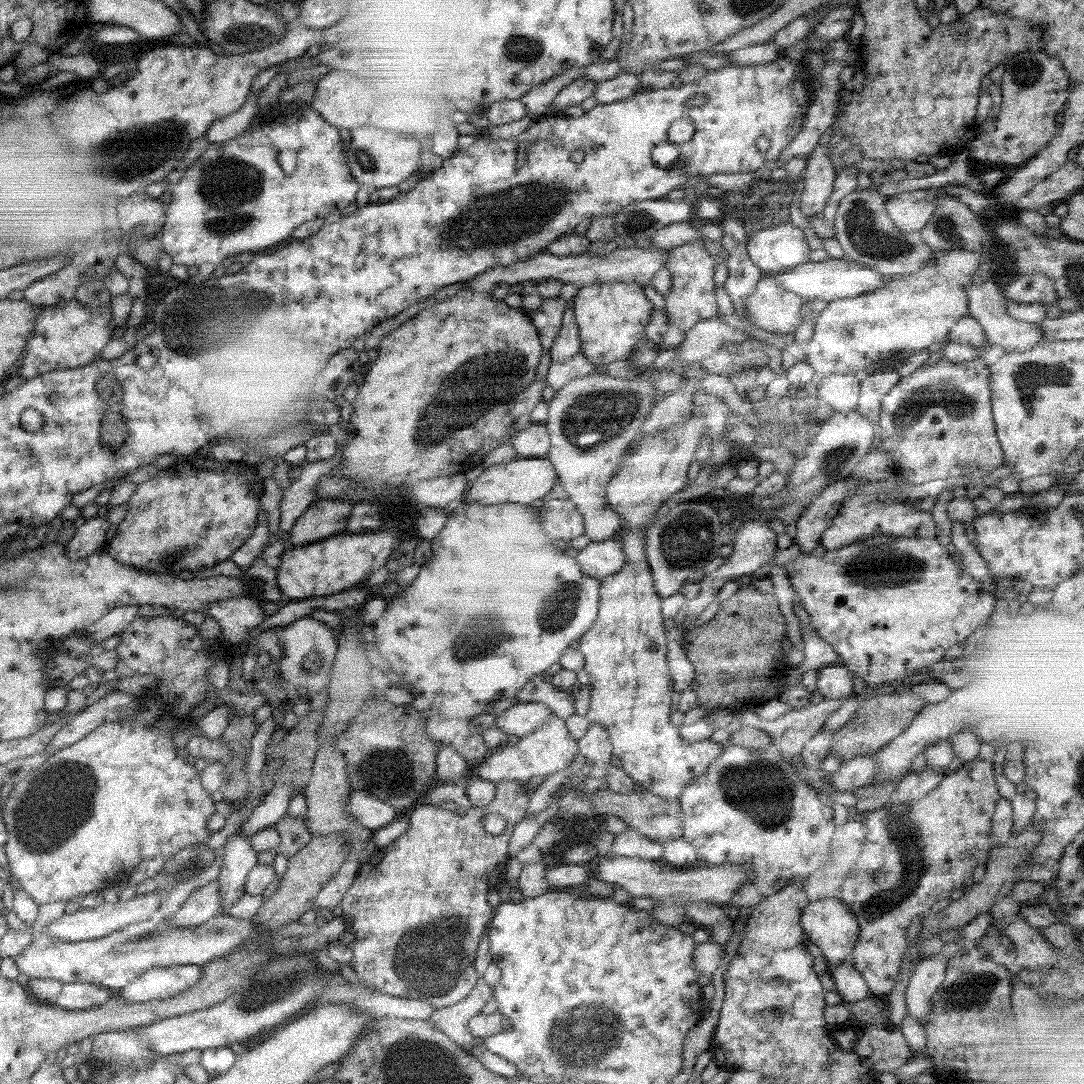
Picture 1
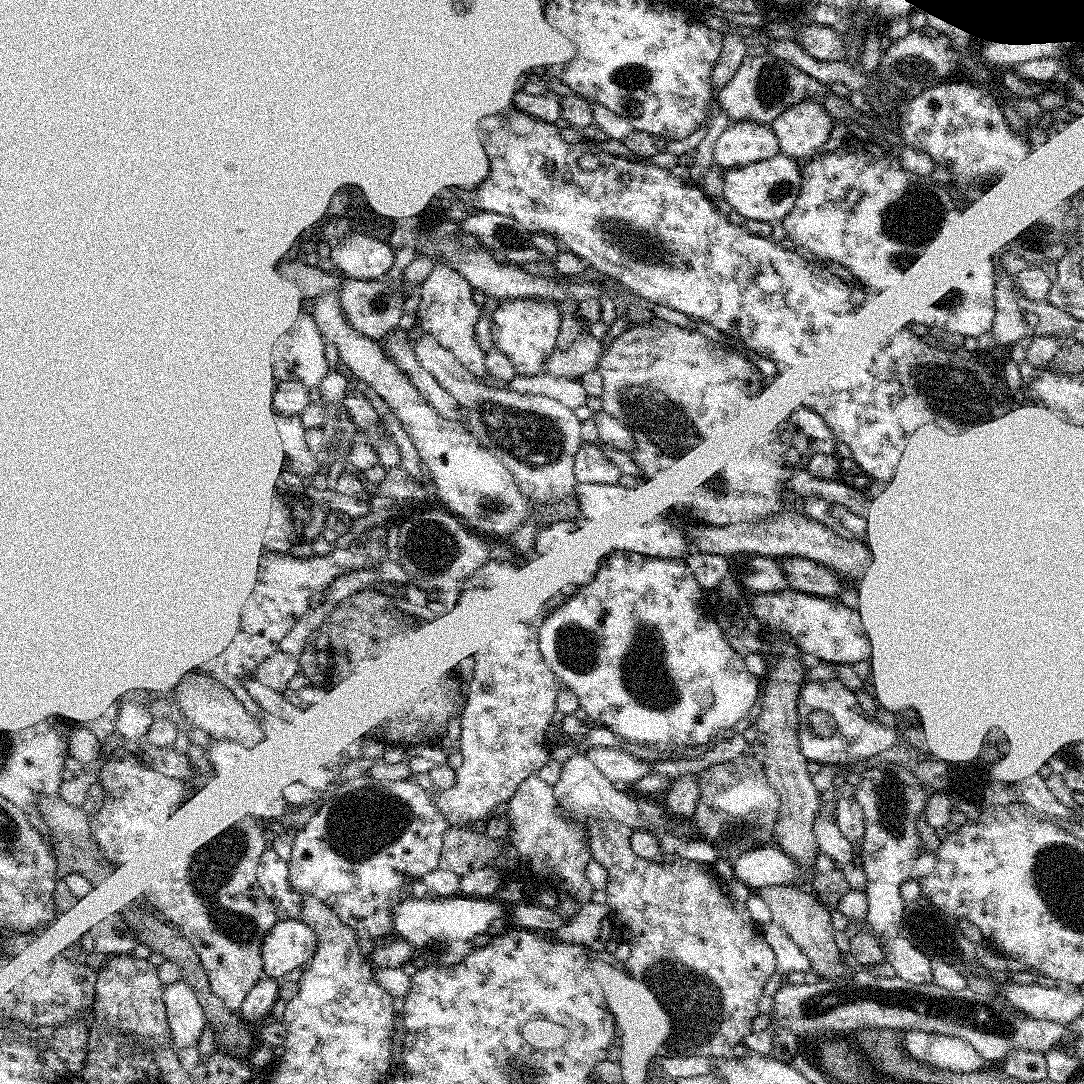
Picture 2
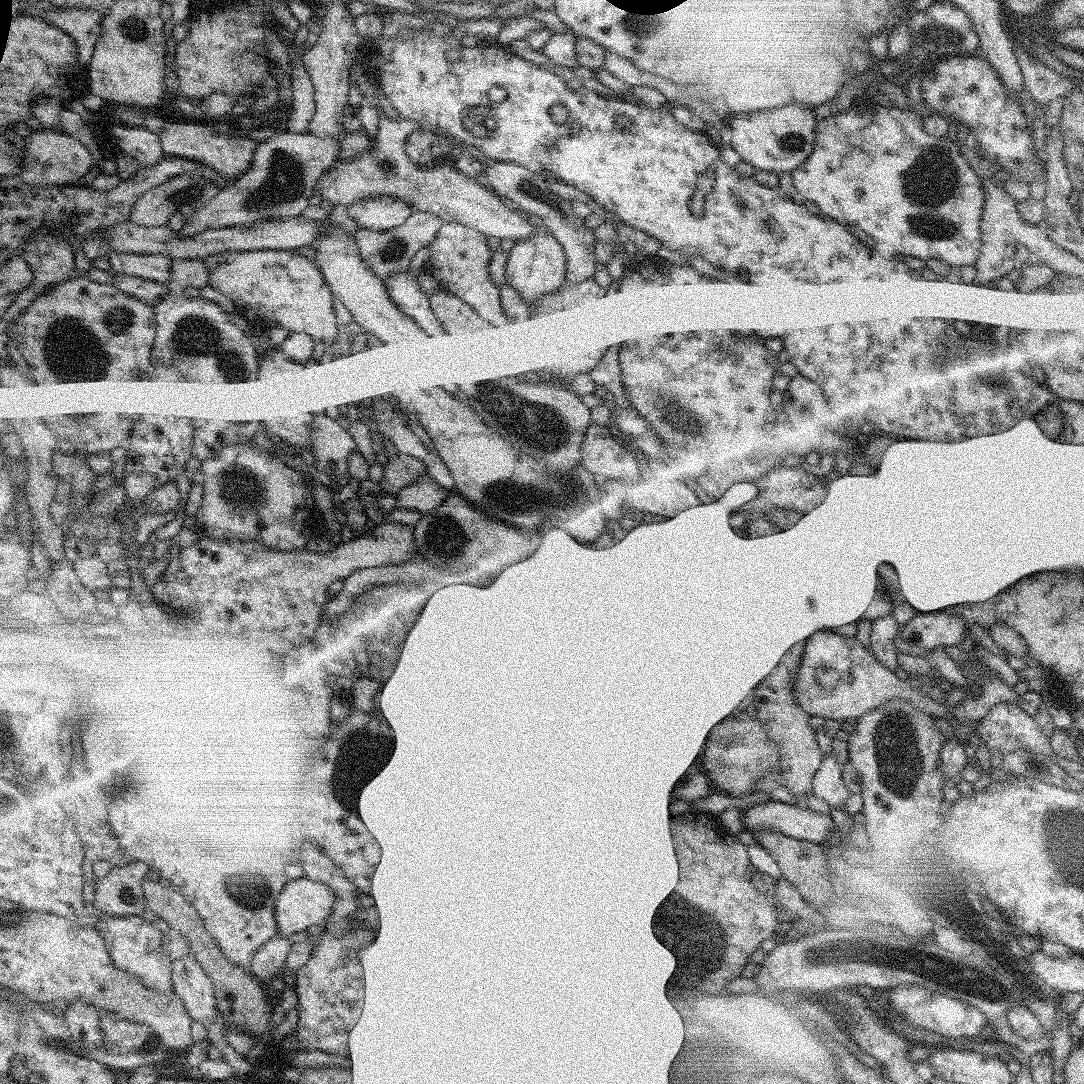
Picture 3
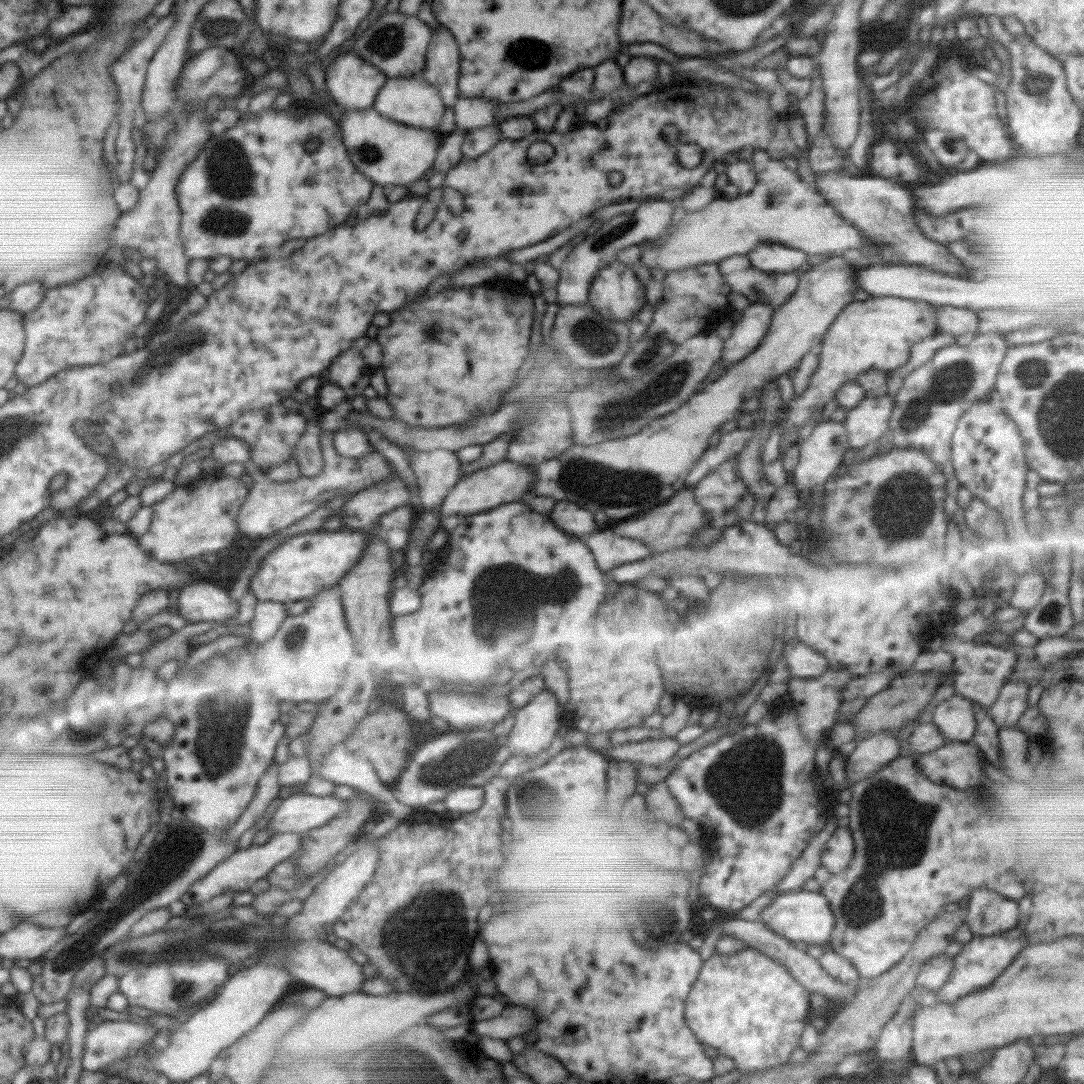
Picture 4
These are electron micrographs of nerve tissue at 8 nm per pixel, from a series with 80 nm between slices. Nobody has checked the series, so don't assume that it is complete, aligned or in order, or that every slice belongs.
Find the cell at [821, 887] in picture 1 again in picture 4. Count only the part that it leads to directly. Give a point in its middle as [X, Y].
[834, 856]

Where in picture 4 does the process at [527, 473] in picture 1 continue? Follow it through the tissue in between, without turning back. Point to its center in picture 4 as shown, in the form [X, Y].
[507, 482]

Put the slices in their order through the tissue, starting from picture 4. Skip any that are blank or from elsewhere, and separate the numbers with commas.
4, 3, 2, 1

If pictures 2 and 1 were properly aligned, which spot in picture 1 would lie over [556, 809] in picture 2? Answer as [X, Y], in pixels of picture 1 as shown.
[570, 764]

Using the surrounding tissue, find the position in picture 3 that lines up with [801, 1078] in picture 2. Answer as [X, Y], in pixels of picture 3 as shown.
[802, 1027]

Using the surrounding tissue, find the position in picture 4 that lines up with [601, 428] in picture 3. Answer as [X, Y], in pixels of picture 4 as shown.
[550, 413]

